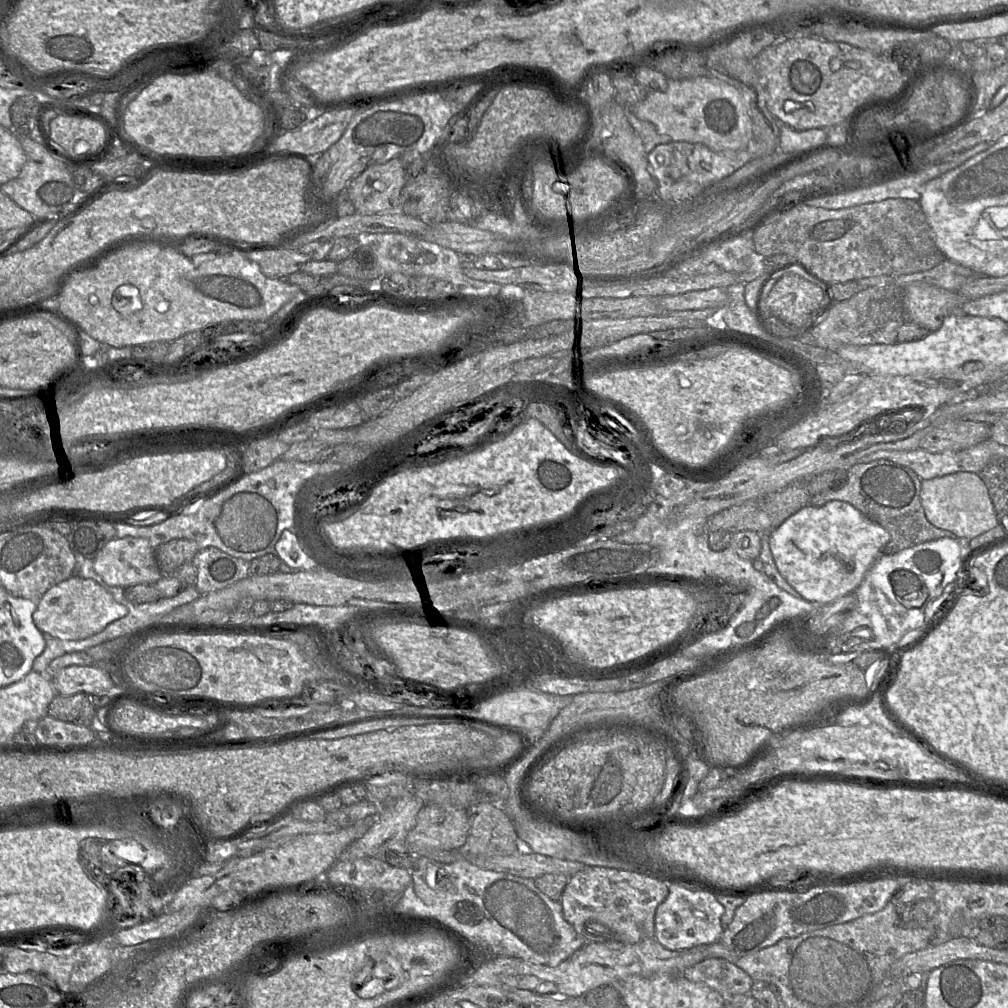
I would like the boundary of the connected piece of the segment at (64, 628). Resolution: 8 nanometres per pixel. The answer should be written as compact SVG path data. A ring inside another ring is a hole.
M74 574L51 587L40 598L32 619L42 633L48 633L60 640L81 640L101 632L108 624L127 613L127 607L117 603L97 582Z

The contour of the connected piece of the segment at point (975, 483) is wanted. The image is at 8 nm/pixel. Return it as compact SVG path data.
M958 472L922 480L920 499L927 520L936 528L950 531L958 538L971 540L999 524L986 485L975 473Z

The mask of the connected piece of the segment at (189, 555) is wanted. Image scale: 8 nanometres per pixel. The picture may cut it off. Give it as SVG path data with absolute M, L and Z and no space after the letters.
M172 539L154 548L154 557L161 573L170 574L182 564L191 562L198 551L193 540Z

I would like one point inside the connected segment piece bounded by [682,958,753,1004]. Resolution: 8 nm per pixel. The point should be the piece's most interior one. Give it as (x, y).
(719, 974)

